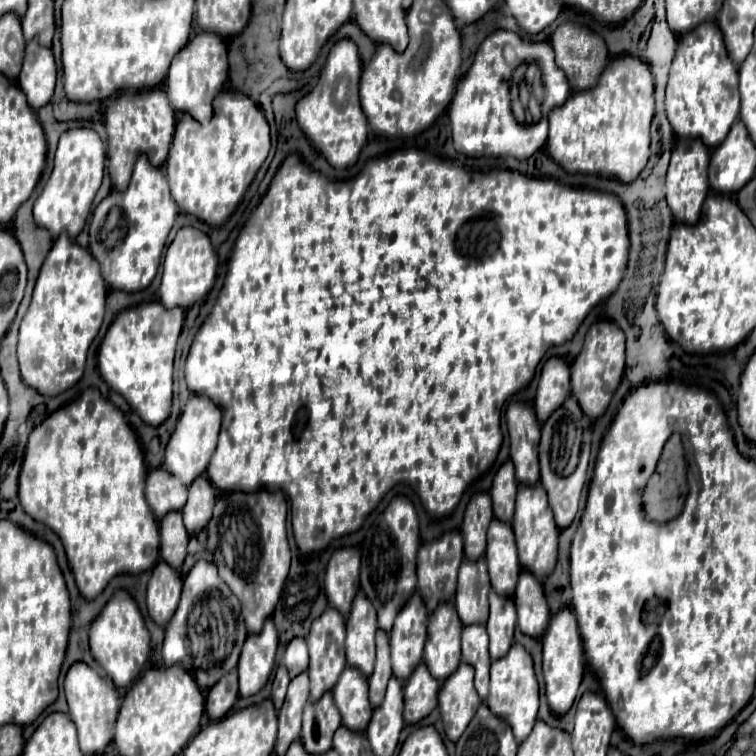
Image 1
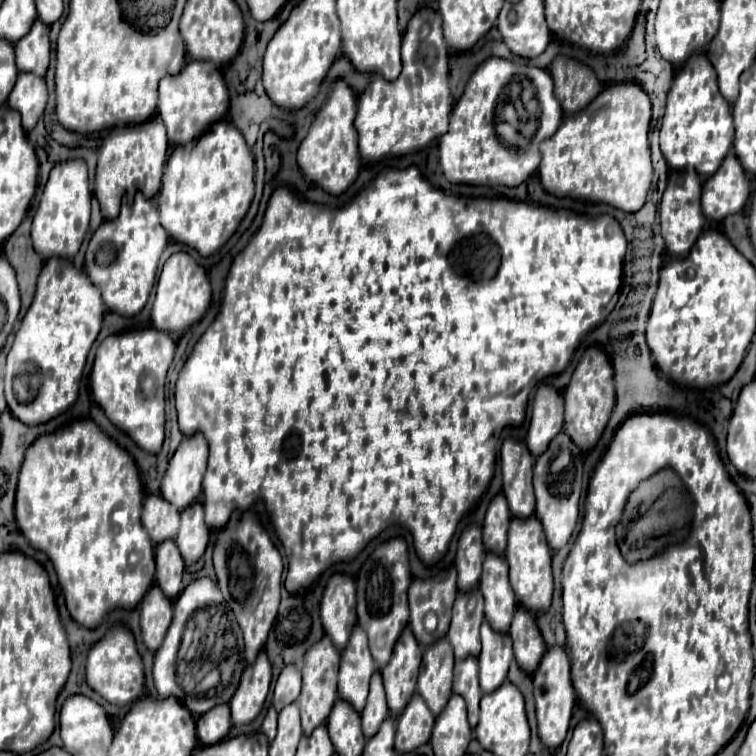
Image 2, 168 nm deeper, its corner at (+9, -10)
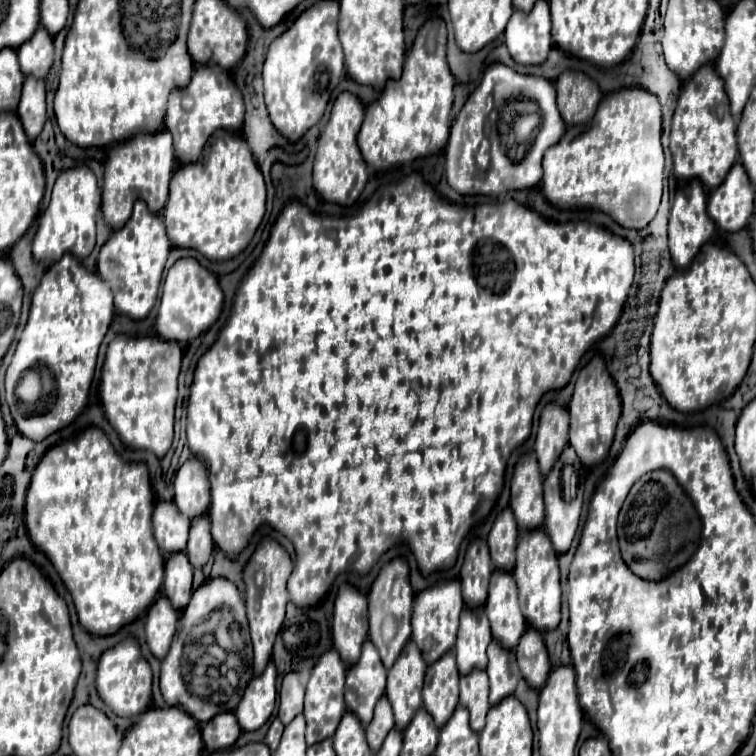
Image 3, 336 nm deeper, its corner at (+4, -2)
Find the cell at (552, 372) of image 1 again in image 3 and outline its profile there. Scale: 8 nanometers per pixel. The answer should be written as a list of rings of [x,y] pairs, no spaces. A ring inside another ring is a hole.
[[[549,402],[545,404],[539,420],[539,430],[537,430],[537,440],[535,440],[535,454],[541,466],[541,474],[547,474],[551,466],[555,464],[557,456],[569,442],[569,418],[567,418],[567,408]]]

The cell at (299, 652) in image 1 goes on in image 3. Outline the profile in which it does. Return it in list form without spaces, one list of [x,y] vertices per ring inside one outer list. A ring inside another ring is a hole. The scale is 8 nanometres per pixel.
[[[291,672],[283,676],[279,690],[279,718],[283,724],[289,724],[299,712],[303,712],[303,696],[305,686],[299,680],[299,674]]]

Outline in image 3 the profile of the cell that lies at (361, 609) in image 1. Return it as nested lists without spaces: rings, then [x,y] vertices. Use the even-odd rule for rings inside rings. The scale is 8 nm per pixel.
[[[367,638],[363,642],[361,658],[347,672],[345,680],[345,702],[347,710],[353,712],[363,724],[371,722],[375,702],[385,694],[387,670],[381,664],[379,652]]]

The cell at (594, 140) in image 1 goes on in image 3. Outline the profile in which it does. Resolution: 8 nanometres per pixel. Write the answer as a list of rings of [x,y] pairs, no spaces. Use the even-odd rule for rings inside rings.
[[[645,88],[607,94],[595,116],[573,138],[563,136],[543,156],[543,194],[559,208],[597,208],[625,228],[647,226],[663,192],[661,106]]]

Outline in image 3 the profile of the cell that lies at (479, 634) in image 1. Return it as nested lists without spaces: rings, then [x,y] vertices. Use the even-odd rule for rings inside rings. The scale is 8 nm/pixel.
[[[471,670],[461,676],[461,696],[459,704],[471,714],[471,728],[481,732],[485,726],[485,716],[489,710],[489,682],[485,670]]]

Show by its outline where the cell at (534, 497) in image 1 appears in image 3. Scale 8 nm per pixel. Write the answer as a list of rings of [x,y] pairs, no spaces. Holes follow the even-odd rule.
[[[531,530],[531,534],[519,536],[517,562],[513,570],[515,582],[519,586],[519,604],[525,620],[537,630],[553,630],[561,620],[561,586],[559,586],[559,566],[557,554],[547,538],[545,530]]]

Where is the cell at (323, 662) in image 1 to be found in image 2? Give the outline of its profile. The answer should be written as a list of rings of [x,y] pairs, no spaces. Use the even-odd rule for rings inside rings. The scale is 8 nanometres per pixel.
[[[324,636],[320,642],[316,642],[306,652],[304,666],[302,666],[302,692],[298,698],[298,708],[302,714],[302,732],[306,736],[310,736],[314,728],[324,726],[330,716],[330,710],[338,698],[338,694],[336,694],[338,666],[340,666],[340,652],[334,648],[334,644],[330,642],[328,636]]]

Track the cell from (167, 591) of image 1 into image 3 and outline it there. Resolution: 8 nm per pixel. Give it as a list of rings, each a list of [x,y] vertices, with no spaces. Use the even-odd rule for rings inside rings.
[[[163,594],[147,610],[145,634],[147,634],[149,650],[153,652],[155,658],[159,658],[159,660],[165,658],[165,654],[171,646],[171,638],[175,634],[177,620],[179,620],[179,612],[171,606],[169,598]]]

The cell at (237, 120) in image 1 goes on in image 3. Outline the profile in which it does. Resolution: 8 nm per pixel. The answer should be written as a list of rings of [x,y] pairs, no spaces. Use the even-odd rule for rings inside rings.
[[[219,130],[195,166],[181,164],[161,214],[173,246],[195,248],[209,260],[227,260],[245,250],[265,214],[265,180],[245,138]]]

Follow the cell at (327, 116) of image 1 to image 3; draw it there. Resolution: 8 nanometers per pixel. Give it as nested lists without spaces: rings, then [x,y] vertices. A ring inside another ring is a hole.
[[[343,92],[335,100],[329,122],[325,124],[325,128],[319,136],[317,154],[313,160],[313,186],[327,202],[351,206],[359,198],[359,194],[367,182],[367,166],[365,166],[363,156],[359,154],[359,146],[357,146],[357,132],[363,122],[363,114],[365,114],[363,102],[355,94]]]

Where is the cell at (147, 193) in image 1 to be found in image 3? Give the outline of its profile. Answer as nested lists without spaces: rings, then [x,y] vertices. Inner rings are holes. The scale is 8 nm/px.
[[[137,200],[127,224],[109,236],[109,240],[101,246],[97,258],[97,274],[111,286],[115,310],[119,314],[127,314],[133,320],[141,320],[149,314],[157,300],[169,248],[171,242],[167,238],[167,232],[163,230],[163,218],[147,210],[147,204],[143,200]]]

